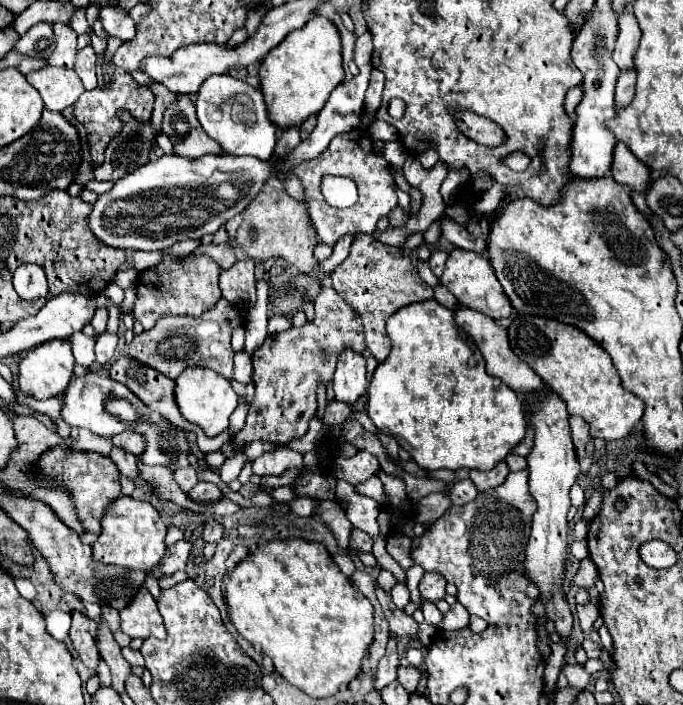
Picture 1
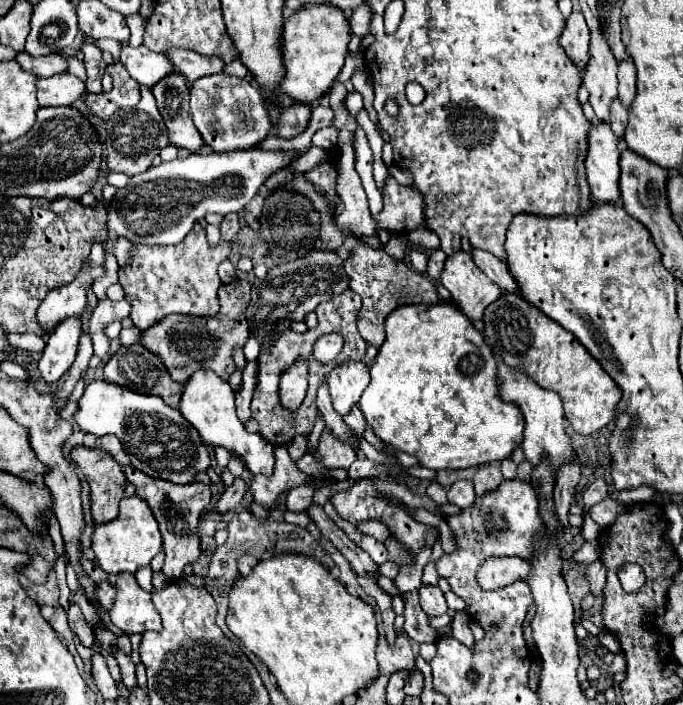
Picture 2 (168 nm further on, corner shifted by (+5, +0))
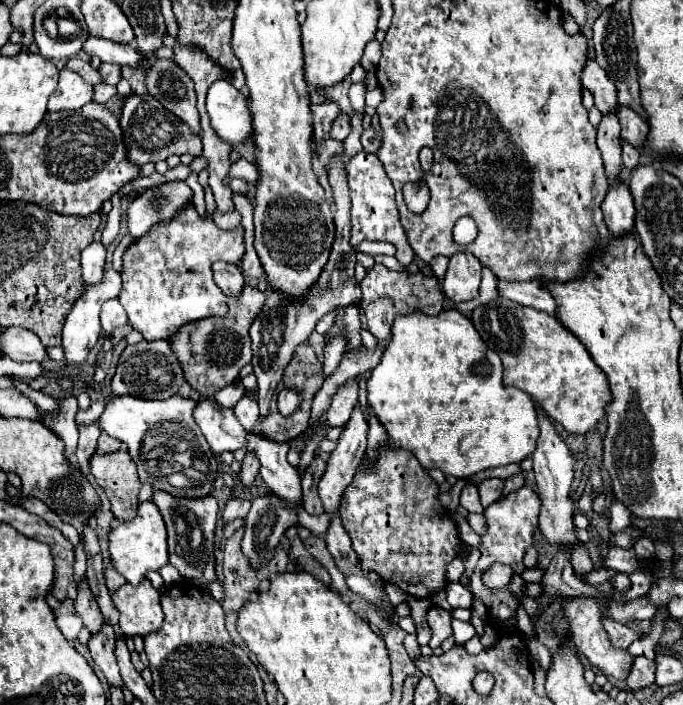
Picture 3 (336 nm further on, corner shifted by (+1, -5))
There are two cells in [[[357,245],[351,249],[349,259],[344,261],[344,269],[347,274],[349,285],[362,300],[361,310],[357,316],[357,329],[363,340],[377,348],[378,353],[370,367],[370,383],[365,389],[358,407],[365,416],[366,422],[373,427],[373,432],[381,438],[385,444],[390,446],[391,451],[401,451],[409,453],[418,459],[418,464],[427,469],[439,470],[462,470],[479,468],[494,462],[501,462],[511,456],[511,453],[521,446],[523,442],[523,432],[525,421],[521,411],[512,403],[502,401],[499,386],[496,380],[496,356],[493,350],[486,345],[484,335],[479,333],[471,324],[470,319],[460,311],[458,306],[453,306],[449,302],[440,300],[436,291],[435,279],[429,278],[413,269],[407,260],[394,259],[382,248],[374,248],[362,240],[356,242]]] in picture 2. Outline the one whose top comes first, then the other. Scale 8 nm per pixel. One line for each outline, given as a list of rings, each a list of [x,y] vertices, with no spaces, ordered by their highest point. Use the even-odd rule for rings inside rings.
[[[357,239],[356,244],[351,249],[349,259],[344,261],[349,281],[348,289],[352,289],[362,300],[361,310],[357,316],[359,334],[368,345],[379,350],[386,339],[384,325],[389,313],[400,305],[419,303],[433,305],[441,300],[436,291],[435,279],[413,269],[407,260],[394,259],[384,249],[371,247],[362,240]]]
[[[437,302],[437,304],[408,304],[400,305],[389,313],[385,320],[386,339],[378,350],[377,356],[370,367],[370,383],[365,389],[358,407],[365,416],[366,422],[373,427],[373,432],[381,438],[385,444],[390,446],[391,451],[409,453],[418,459],[418,464],[427,469],[439,470],[462,470],[479,468],[494,462],[501,462],[511,456],[511,453],[521,446],[525,421],[521,411],[512,403],[502,401],[499,386],[496,380],[496,356],[493,350],[486,345],[484,335],[479,333],[471,324],[470,319],[460,311],[458,306],[449,302]]]

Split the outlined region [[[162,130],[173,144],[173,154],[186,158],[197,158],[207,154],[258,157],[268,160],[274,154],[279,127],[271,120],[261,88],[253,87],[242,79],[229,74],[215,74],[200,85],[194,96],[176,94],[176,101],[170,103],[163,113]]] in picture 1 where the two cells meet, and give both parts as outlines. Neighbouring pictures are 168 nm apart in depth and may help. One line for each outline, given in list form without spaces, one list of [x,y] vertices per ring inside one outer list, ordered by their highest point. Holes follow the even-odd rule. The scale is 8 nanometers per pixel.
[[[215,74],[200,85],[193,97],[199,124],[223,149],[223,154],[251,155],[262,161],[273,156],[279,127],[270,120],[261,88],[248,85],[233,75]]]
[[[178,93],[176,101],[170,103],[163,113],[162,130],[169,137],[173,144],[173,154],[186,158],[197,158],[207,154],[223,154],[223,149],[207,136],[201,124],[199,124],[197,113],[195,112],[195,100],[191,94]]]

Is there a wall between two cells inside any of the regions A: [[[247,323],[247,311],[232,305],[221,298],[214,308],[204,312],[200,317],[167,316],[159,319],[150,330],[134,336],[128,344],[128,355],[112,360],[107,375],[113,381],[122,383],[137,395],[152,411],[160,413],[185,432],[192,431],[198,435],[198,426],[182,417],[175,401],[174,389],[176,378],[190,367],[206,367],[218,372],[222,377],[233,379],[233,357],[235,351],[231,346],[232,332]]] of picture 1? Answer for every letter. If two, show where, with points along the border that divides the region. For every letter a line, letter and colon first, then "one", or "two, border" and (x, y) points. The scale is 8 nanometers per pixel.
A: two, border (128, 356), (156, 368), (174, 380)

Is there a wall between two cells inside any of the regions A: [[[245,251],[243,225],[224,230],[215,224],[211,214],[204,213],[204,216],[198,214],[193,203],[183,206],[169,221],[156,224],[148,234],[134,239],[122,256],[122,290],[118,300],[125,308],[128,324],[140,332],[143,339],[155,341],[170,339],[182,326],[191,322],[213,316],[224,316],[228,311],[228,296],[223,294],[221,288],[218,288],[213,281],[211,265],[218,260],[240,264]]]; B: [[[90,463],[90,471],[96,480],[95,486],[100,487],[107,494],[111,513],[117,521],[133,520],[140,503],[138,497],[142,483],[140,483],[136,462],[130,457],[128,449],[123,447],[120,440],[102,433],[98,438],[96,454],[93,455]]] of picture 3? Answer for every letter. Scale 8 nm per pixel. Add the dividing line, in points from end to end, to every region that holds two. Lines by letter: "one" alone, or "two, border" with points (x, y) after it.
A: one
B: two, border (123, 448), (106, 453), (96, 453)

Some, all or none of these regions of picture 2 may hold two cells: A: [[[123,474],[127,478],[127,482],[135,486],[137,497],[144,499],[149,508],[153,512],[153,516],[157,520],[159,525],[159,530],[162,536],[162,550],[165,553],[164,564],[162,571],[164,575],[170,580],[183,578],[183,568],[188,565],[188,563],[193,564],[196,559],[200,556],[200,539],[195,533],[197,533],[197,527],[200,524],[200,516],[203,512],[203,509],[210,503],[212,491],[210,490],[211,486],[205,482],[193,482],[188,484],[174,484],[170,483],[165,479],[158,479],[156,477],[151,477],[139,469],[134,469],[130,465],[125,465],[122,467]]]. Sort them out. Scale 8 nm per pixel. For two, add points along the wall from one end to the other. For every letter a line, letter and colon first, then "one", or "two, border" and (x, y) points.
A: one

